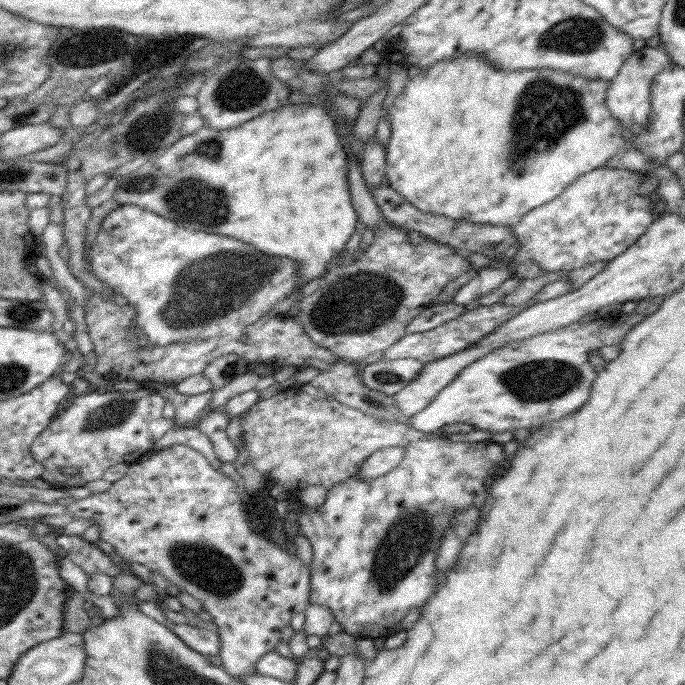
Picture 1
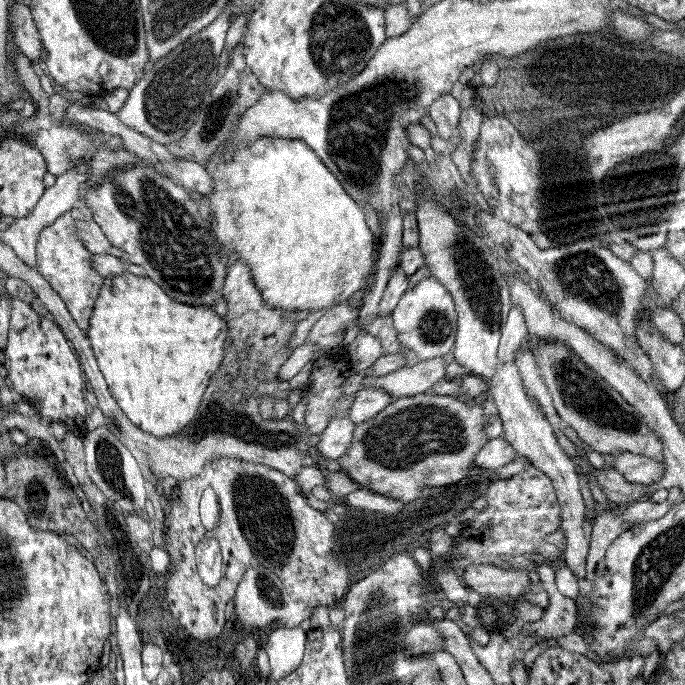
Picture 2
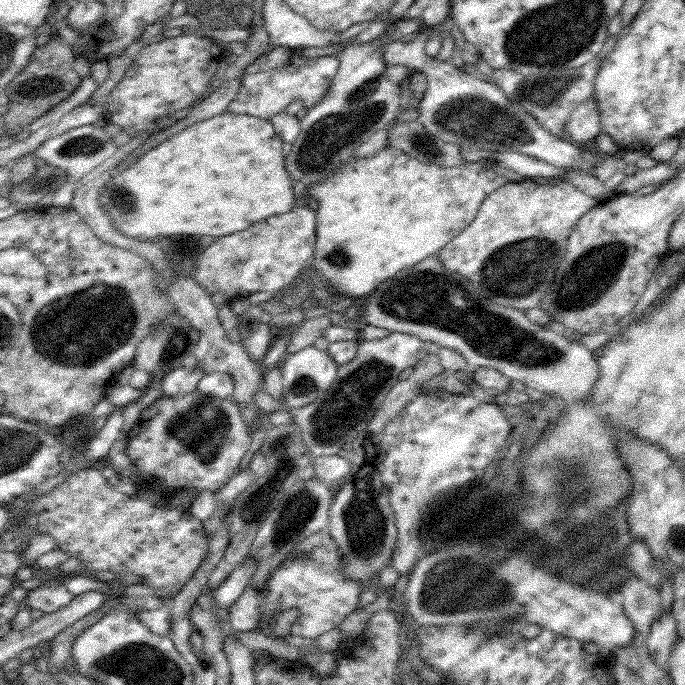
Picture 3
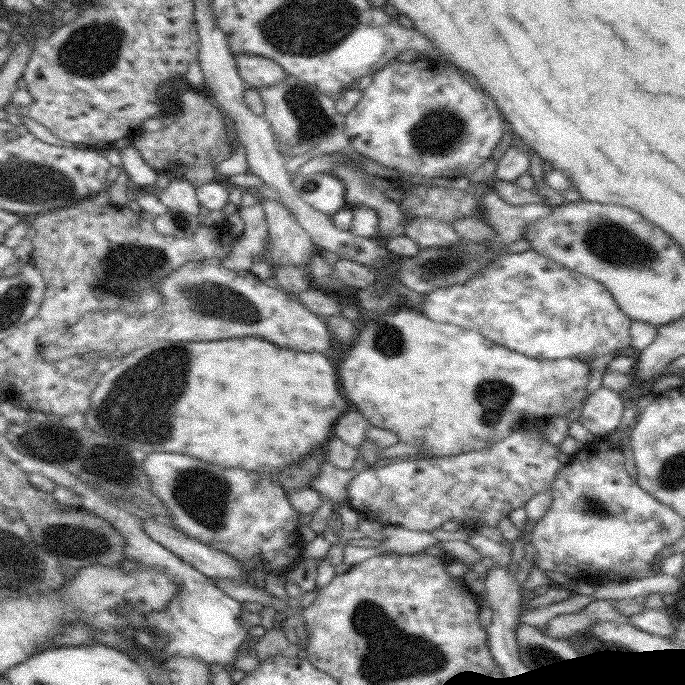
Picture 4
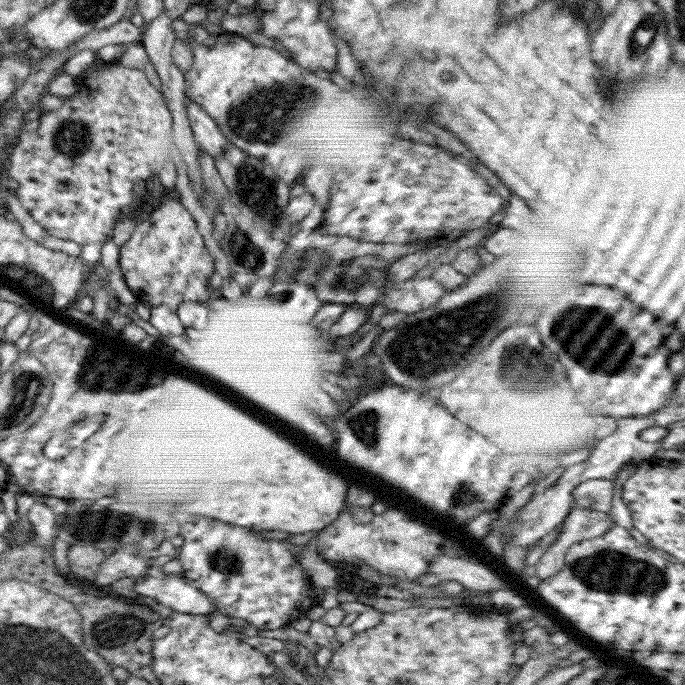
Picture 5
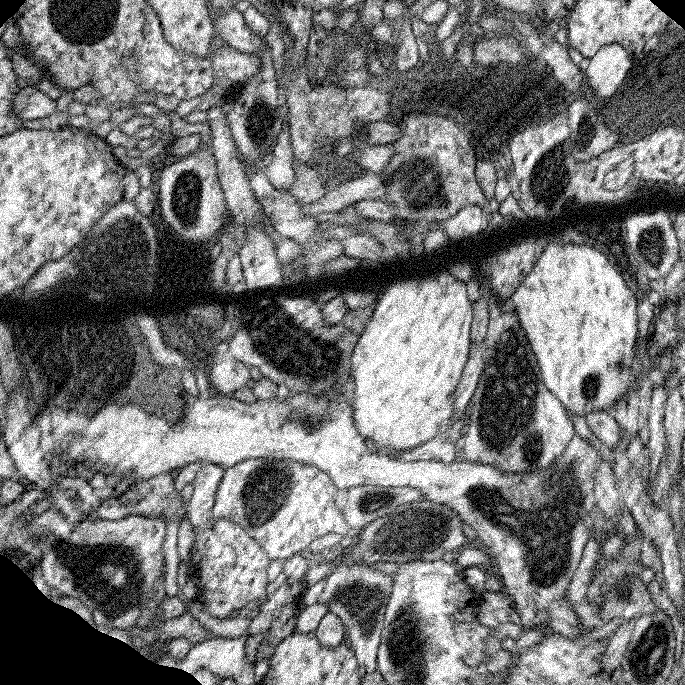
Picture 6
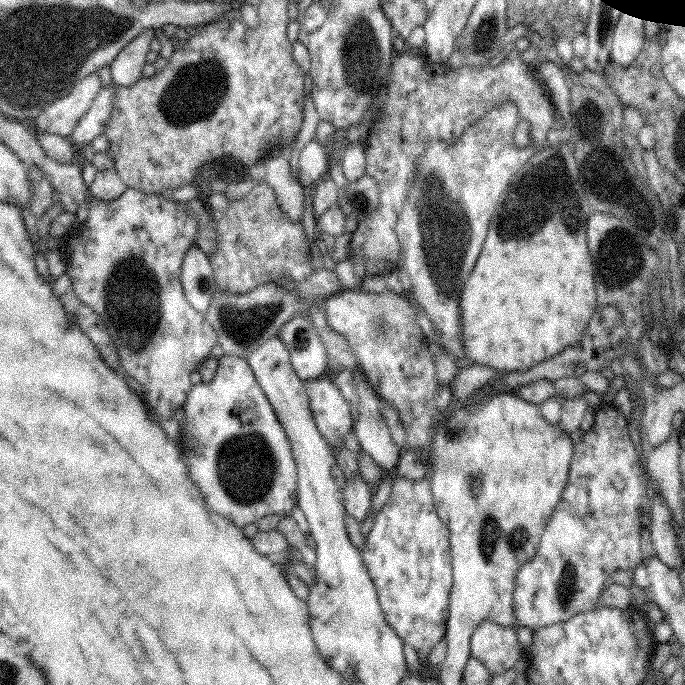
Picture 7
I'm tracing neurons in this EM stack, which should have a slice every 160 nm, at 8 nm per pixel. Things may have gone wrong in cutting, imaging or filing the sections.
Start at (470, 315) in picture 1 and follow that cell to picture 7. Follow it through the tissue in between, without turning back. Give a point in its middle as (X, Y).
(332, 416)

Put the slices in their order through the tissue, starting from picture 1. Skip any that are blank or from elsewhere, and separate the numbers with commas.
1, 7, 4, 5, 3, 2, 6

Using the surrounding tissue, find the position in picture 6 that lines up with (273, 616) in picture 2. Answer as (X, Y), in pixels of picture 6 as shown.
(606, 96)

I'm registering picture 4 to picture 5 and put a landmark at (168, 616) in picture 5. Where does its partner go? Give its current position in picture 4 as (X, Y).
(143, 546)

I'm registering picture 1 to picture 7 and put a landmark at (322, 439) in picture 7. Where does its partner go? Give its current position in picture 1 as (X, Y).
(481, 336)

